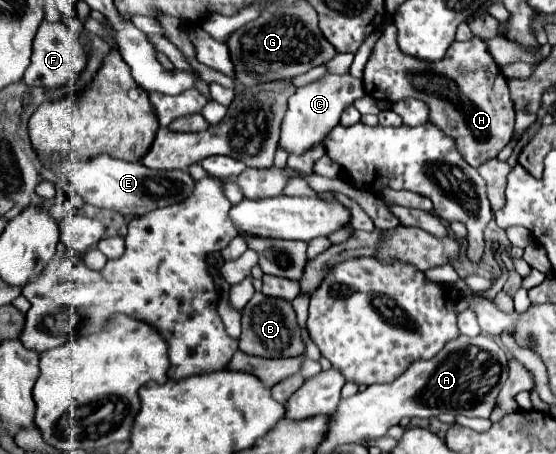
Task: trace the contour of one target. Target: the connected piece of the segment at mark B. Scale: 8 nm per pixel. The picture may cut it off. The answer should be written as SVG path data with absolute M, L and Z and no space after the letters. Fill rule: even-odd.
M254 293L242 309L242 335L238 347L256 357L300 357L304 353L304 343L300 339L300 327L292 303Z

